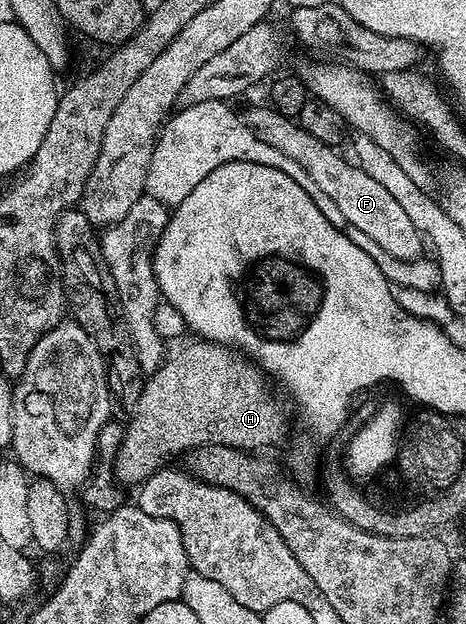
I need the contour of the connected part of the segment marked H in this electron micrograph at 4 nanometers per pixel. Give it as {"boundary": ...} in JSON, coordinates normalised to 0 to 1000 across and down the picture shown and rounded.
{"boundary":[[[418,543],[412,548],[412,553],[397,554],[386,566],[376,566],[369,572],[365,567],[352,577],[350,583],[309,609],[307,623],[298,630],[294,646],[279,651],[281,676],[270,676],[264,689],[264,708],[255,713],[255,732],[247,737],[247,769],[258,779],[296,779],[300,774],[313,771],[315,766],[326,764],[339,752],[352,750],[365,740],[358,739],[365,732],[388,731],[386,734],[391,734],[395,729],[429,720],[436,713],[481,713],[483,716],[528,720],[532,723],[573,723],[579,713],[599,713],[614,704],[616,655],[599,644],[597,633],[582,625],[584,612],[577,609],[575,599],[567,598],[528,566],[515,566],[511,559],[498,559],[491,553],[468,553],[461,546],[440,546],[433,543]]]}

